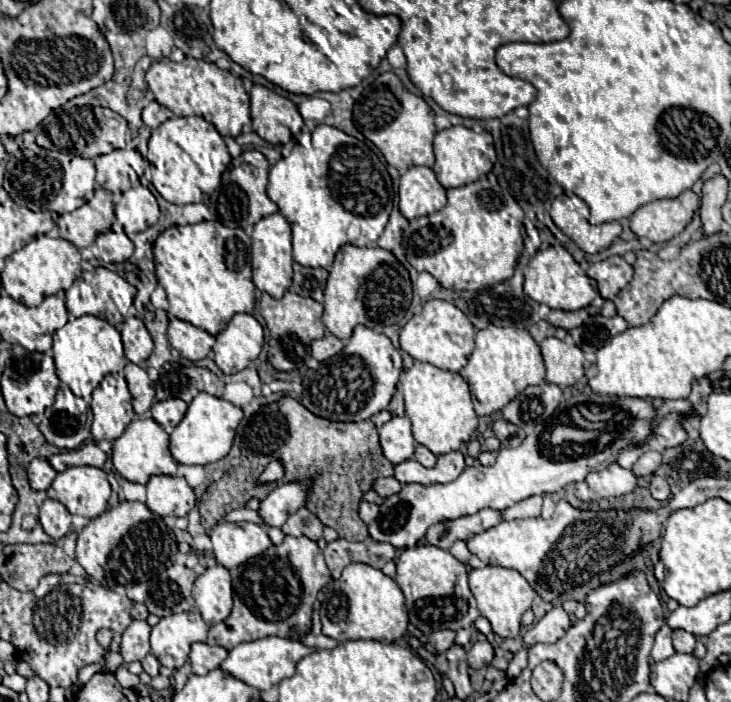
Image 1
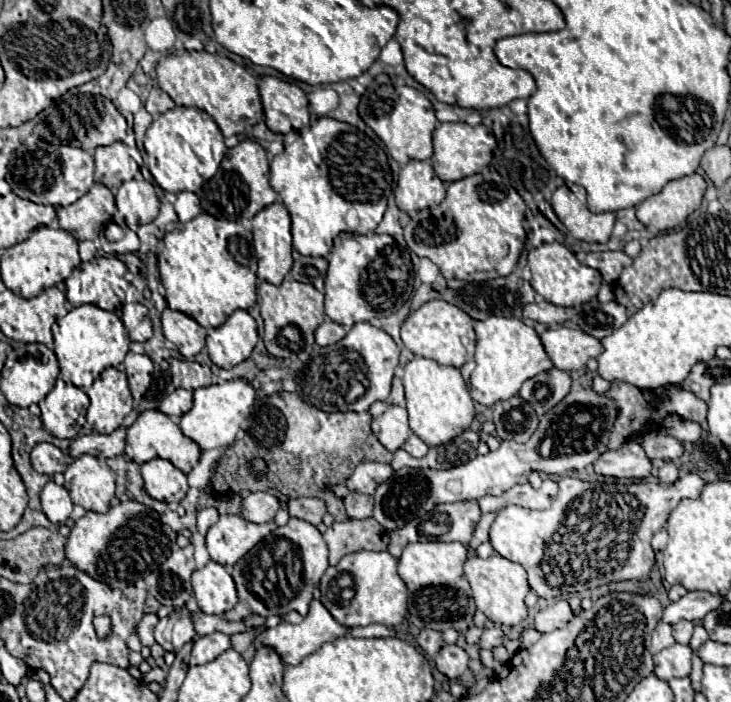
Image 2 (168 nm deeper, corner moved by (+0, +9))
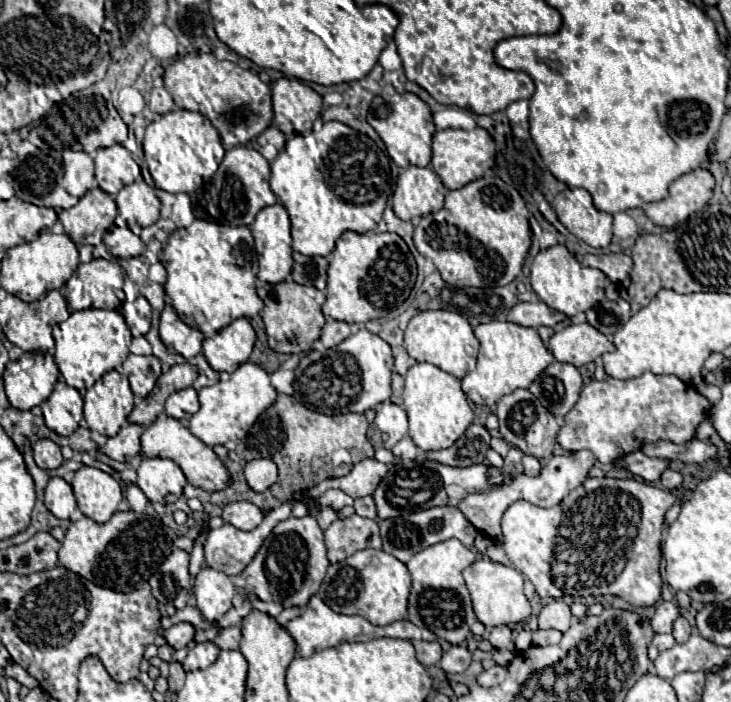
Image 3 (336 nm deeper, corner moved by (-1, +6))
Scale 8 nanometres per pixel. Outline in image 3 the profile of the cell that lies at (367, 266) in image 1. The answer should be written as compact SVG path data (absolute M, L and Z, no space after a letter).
M346 231L336 241L330 255L326 303L322 313L344 323L366 323L386 317L394 307L402 305L416 281L416 261L396 233L370 233L360 235Z

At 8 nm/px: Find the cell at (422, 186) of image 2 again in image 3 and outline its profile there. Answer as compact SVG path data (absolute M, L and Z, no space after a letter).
M408 167L400 173L392 195L394 213L402 221L440 211L446 187L430 167Z

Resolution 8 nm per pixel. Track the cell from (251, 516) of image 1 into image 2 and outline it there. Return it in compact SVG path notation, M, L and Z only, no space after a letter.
M203 508L199 514L197 514L197 528L201 534L205 534L209 530L209 526L213 526L219 518L219 512L217 508Z

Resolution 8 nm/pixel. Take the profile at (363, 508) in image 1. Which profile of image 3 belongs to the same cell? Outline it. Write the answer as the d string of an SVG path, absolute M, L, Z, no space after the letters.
M360 497L360 499L354 499L354 509L360 517L368 517L368 519L378 519L376 517L376 505L374 505L374 499L372 497Z

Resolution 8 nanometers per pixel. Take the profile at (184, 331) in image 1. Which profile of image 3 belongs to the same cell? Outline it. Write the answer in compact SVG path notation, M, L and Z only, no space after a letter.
M166 305L160 315L160 339L166 347L174 347L176 353L190 359L202 351L204 335L198 329L188 327L174 311L172 305Z

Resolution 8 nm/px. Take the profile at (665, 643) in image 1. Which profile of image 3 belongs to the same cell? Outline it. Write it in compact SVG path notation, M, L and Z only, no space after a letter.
M656 635L656 637L652 639L652 645L648 647L648 657L654 661L660 651L670 649L674 643L676 643L676 639L674 639L672 635Z

